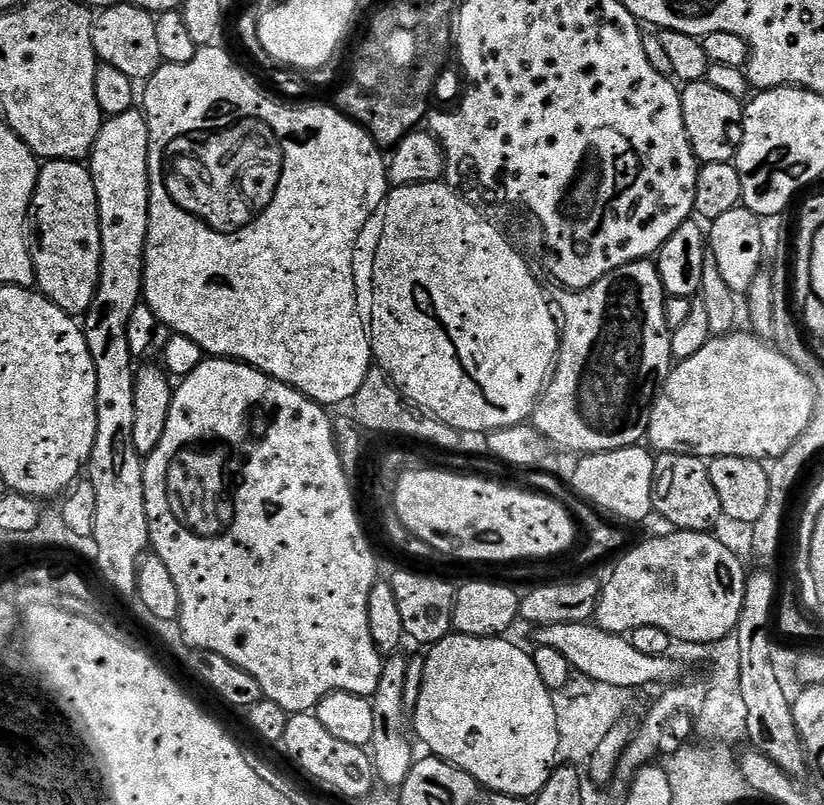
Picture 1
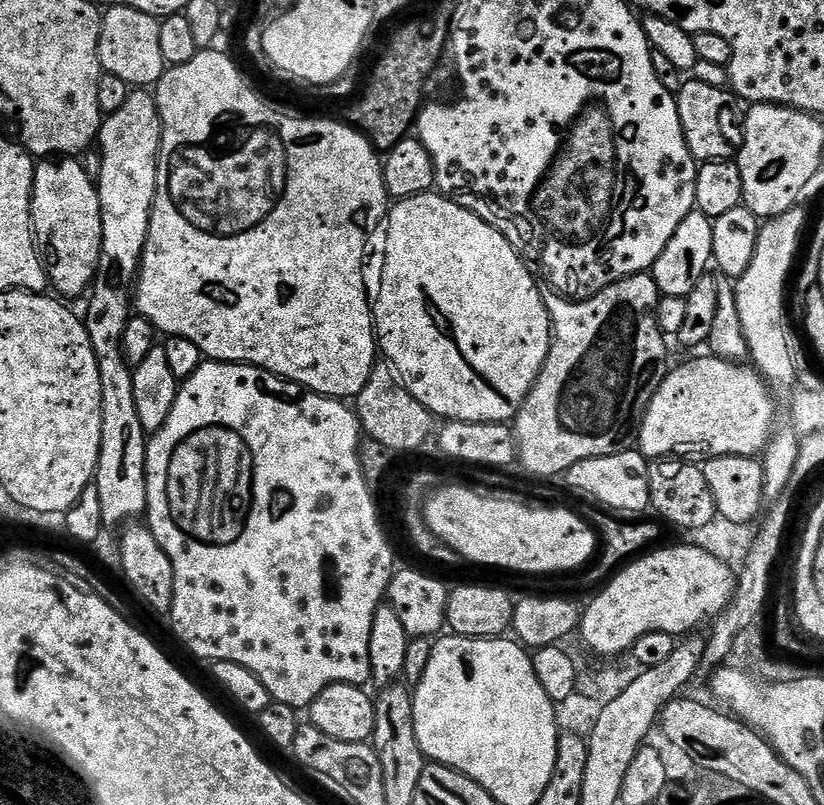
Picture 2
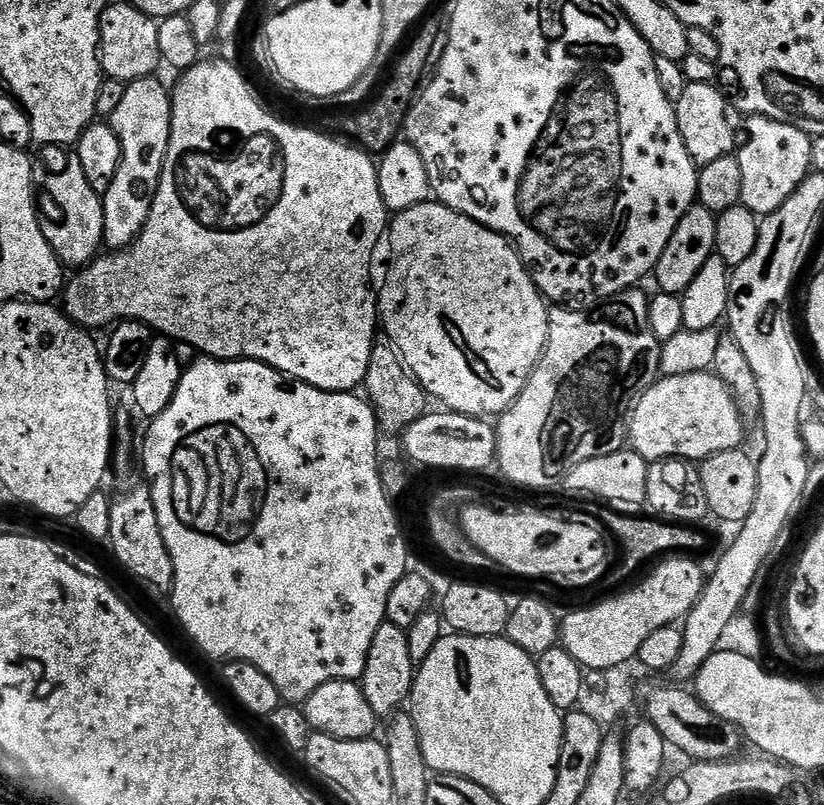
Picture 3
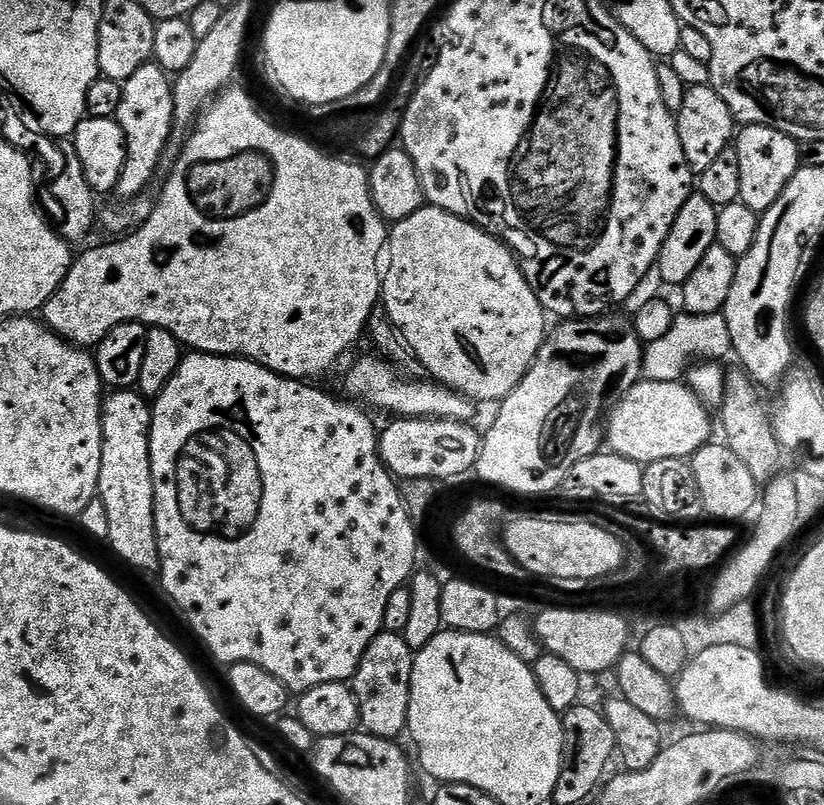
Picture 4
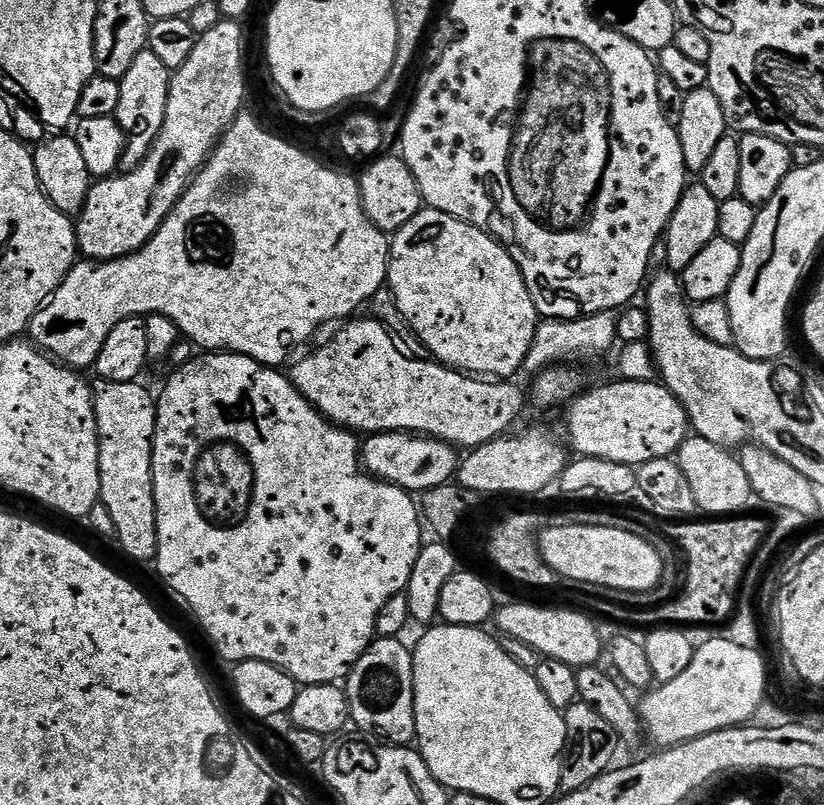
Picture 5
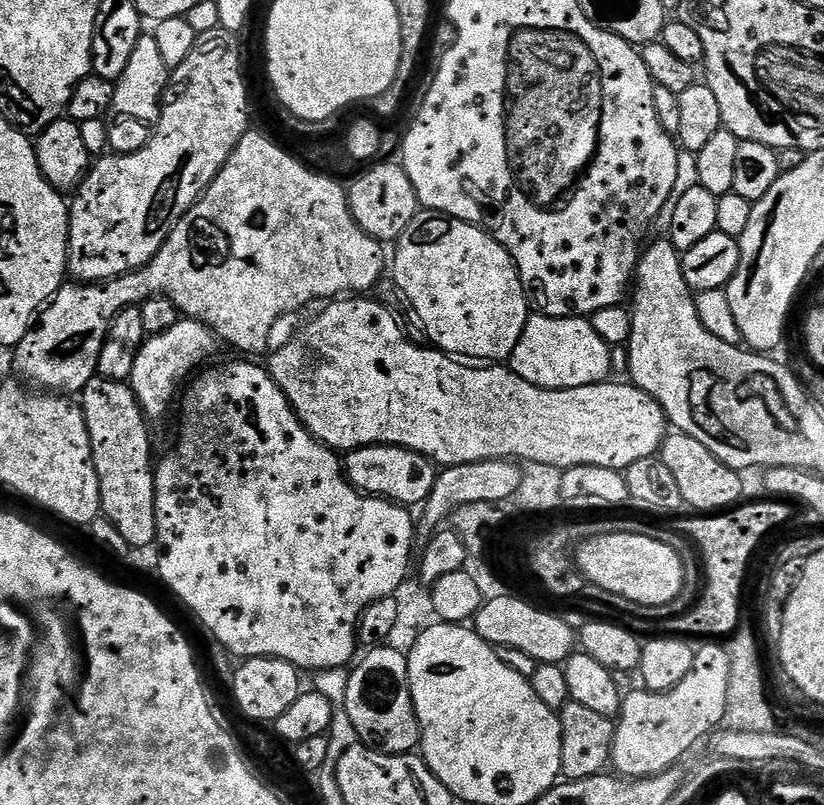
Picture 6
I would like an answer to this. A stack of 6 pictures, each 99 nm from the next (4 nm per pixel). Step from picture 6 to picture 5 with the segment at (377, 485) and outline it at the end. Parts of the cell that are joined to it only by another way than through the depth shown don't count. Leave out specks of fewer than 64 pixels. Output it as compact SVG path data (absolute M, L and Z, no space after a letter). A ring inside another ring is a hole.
M377 432L363 441L362 464L367 475L375 476L377 480L385 480L413 494L423 494L449 483L457 475L458 452L445 440L433 440L431 436L410 432Z

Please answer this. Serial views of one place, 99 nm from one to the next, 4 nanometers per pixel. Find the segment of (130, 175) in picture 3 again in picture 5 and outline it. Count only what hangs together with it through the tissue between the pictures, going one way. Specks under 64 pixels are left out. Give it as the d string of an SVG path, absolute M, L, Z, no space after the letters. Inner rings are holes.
M146 50L134 58L130 70L120 79L122 99L118 101L115 119L124 132L124 153L119 167L125 172L134 170L148 156L166 118L166 102L172 85L172 72L151 50Z

